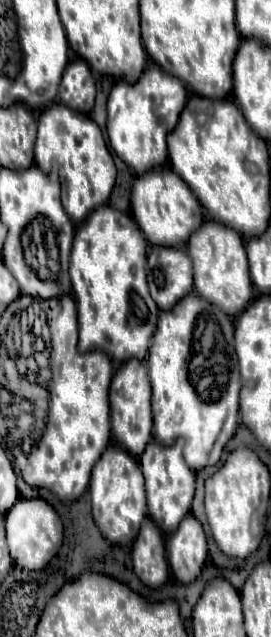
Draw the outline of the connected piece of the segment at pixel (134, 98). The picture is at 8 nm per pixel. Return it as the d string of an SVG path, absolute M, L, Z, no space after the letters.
M157 63L147 65L147 69L137 81L133 81L133 85L129 85L129 81L117 81L113 85L107 101L107 131L111 147L137 175L153 167L163 167L167 163L165 133L175 127L185 101L185 85L177 77L165 73Z

